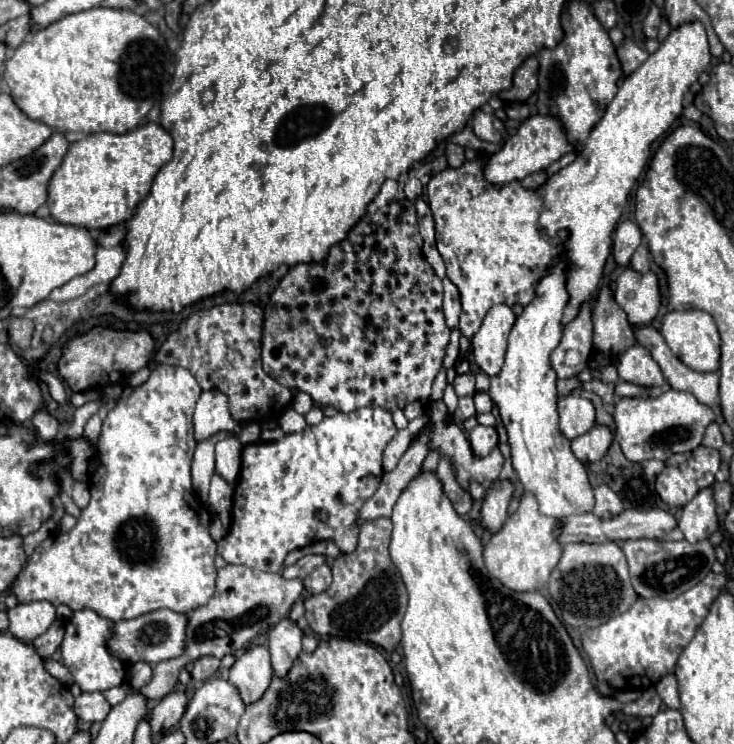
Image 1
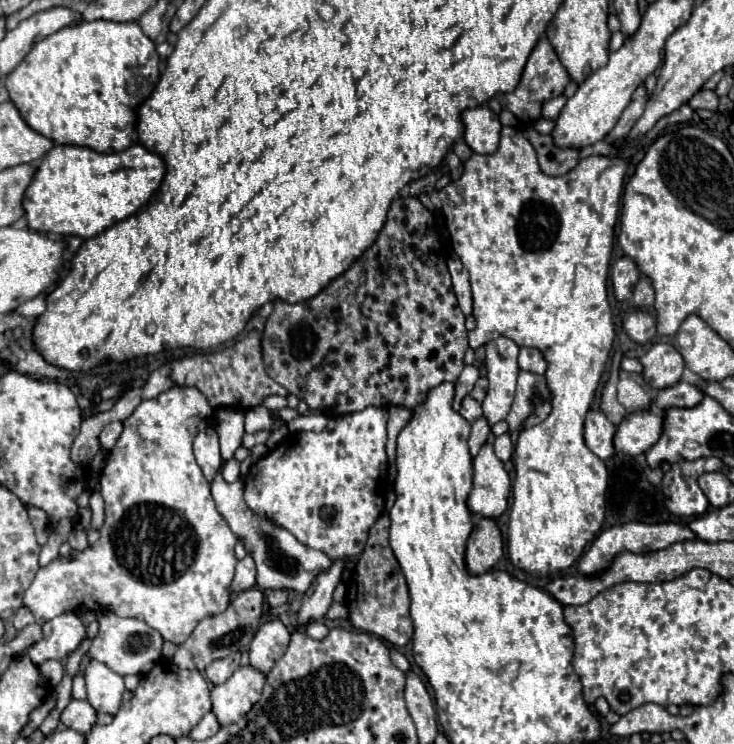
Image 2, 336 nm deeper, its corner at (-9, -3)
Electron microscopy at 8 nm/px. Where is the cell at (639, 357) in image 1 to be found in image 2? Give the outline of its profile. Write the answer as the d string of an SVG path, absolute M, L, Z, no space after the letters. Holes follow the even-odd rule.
M653 344L639 360L645 368L643 378L657 390L677 384L685 370L683 356L673 344Z

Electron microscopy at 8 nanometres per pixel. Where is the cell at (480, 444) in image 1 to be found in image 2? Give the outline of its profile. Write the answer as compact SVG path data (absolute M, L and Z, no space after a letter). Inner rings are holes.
M485 444L479 450L473 458L473 466L473 488L467 498L467 508L473 514L495 520L507 510L511 478L503 468L503 462L495 456L491 444Z

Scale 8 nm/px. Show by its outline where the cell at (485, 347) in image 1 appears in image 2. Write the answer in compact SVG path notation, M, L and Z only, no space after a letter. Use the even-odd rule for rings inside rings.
M499 336L497 340L485 346L485 366L487 366L489 388L481 406L489 426L505 420L513 404L515 382L519 374L517 354L519 354L519 346L505 336Z

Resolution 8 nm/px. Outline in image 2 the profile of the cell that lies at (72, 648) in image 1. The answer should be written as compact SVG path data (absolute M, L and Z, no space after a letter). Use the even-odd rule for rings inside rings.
M91 660L87 670L85 670L85 680L87 680L87 700L97 712L105 712L115 716L121 698L125 692L123 686L123 676L115 674L111 668L103 666L101 662Z

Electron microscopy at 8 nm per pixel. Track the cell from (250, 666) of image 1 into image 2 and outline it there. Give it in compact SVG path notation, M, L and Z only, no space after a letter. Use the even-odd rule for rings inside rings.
M279 618L261 624L249 648L251 666L267 674L271 666L285 654L287 646L289 646L289 630Z

